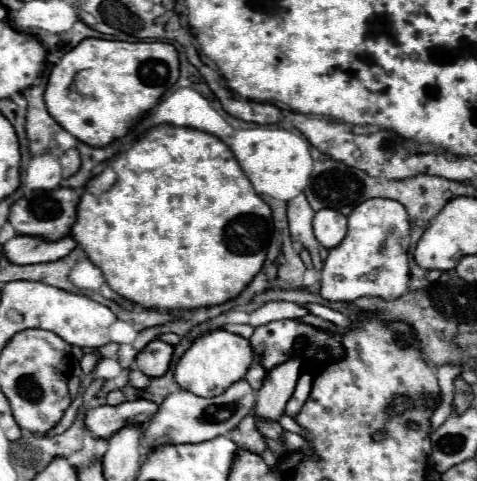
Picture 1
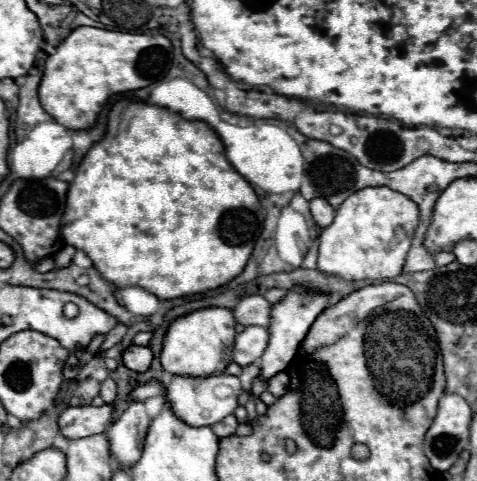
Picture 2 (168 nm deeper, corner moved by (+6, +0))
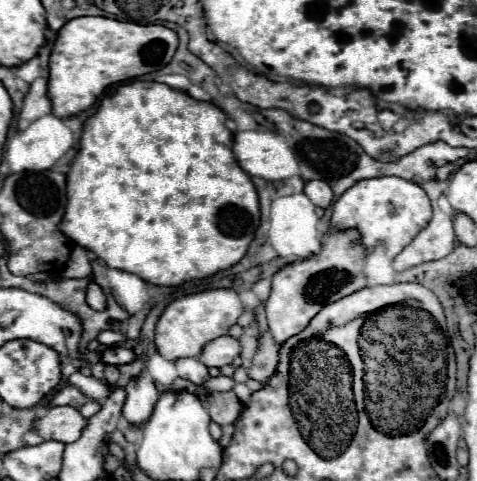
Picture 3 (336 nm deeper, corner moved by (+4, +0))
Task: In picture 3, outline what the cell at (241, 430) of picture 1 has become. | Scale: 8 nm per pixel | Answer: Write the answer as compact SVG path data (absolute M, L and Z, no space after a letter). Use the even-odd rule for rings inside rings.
M230 390L230 392L212 392L210 394L208 414L222 428L228 426L228 424L234 424L236 418L240 416L240 410L242 410L242 404L240 404L238 396L234 394L234 390Z

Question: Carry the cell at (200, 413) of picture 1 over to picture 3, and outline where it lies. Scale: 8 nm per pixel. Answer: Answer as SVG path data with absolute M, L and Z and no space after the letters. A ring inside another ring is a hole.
M178 358L176 360L176 370L178 370L180 378L186 378L200 388L196 396L202 400L202 404L208 404L210 402L210 392L206 390L206 382L210 380L208 368L196 358Z

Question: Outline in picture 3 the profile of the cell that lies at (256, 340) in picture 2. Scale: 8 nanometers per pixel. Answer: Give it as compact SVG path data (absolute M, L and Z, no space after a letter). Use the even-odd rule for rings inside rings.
M220 336L216 340L212 340L210 344L206 344L206 348L202 350L200 360L206 366L216 366L222 368L226 364L232 364L232 360L242 352L242 342L238 338L232 336Z

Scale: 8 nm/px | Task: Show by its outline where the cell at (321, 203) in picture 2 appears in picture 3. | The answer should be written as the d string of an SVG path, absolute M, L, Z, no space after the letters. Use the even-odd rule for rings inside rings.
M312 180L304 186L304 194L312 200L314 206L318 208L328 208L332 204L332 190L324 180Z

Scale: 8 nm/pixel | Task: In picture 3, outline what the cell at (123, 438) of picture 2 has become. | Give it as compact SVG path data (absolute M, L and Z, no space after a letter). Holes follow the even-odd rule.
M144 370L136 380L132 380L126 386L126 402L124 402L124 410L122 416L126 418L126 422L130 426L142 428L146 424L146 420L150 420L150 412L154 410L154 404L158 402L158 390L154 386L152 376Z

